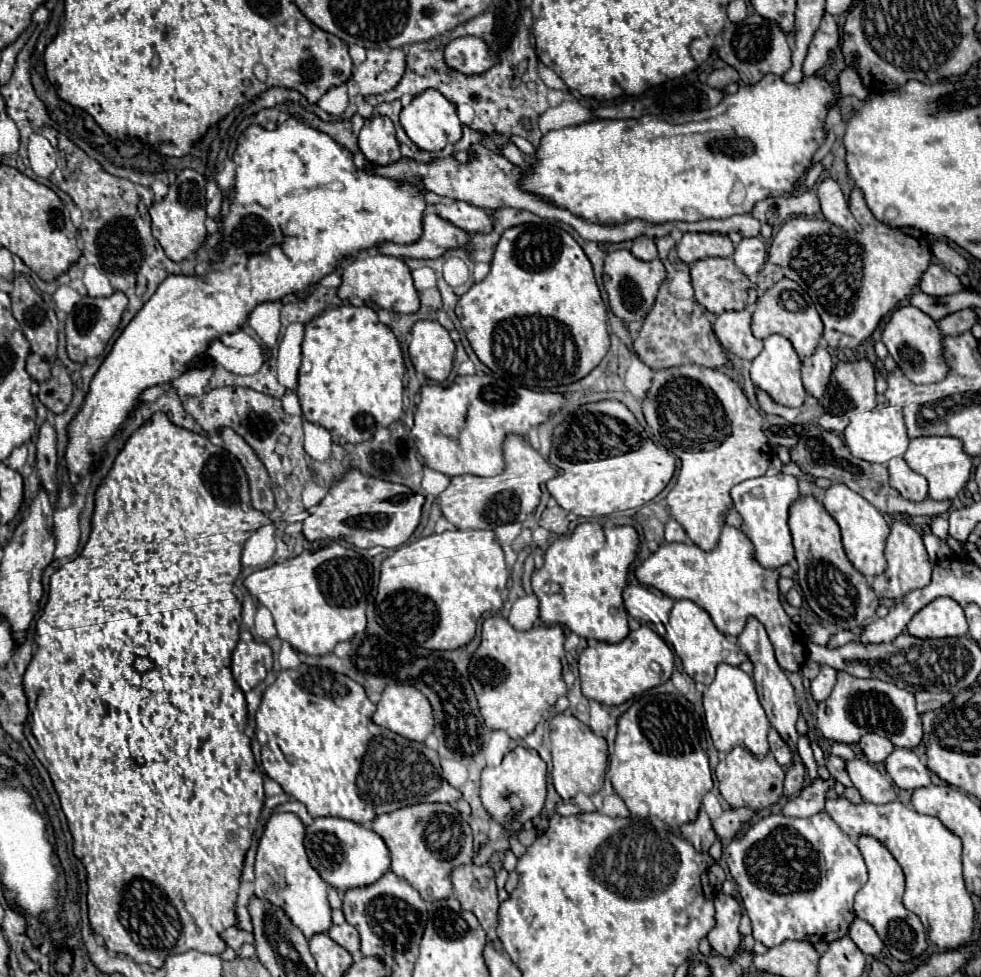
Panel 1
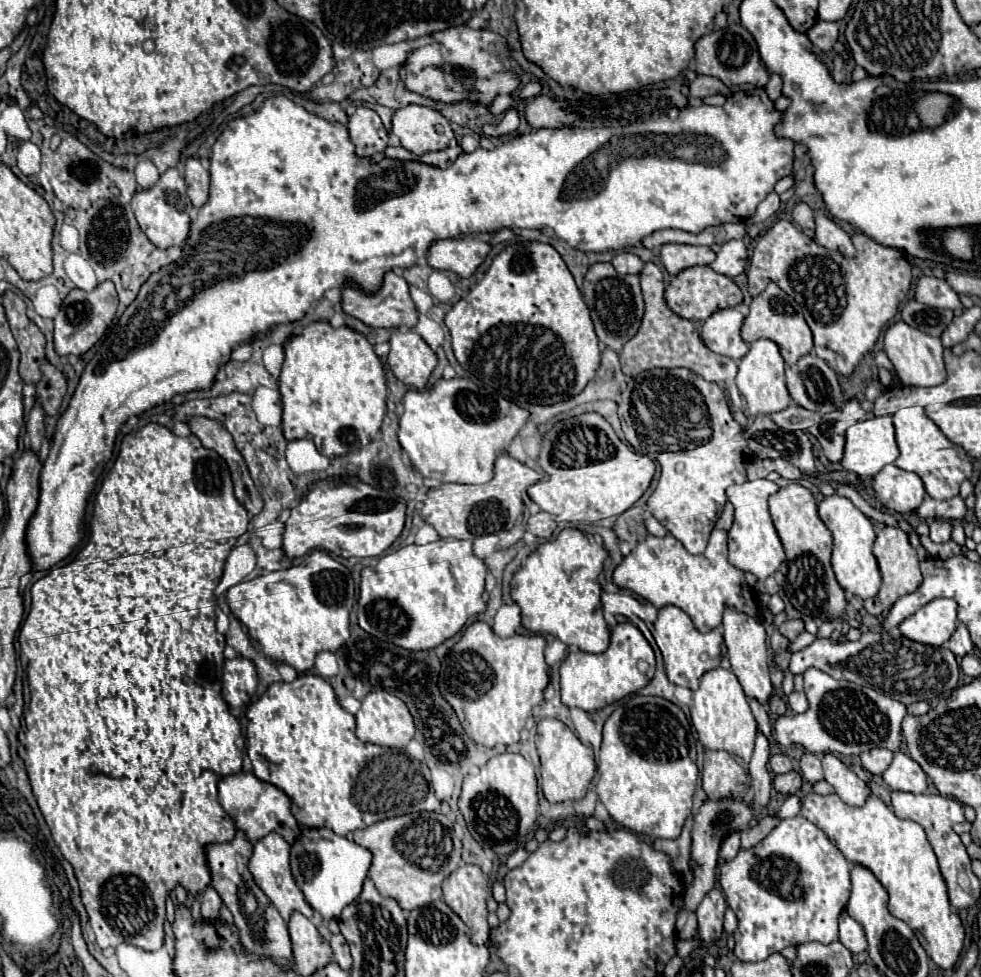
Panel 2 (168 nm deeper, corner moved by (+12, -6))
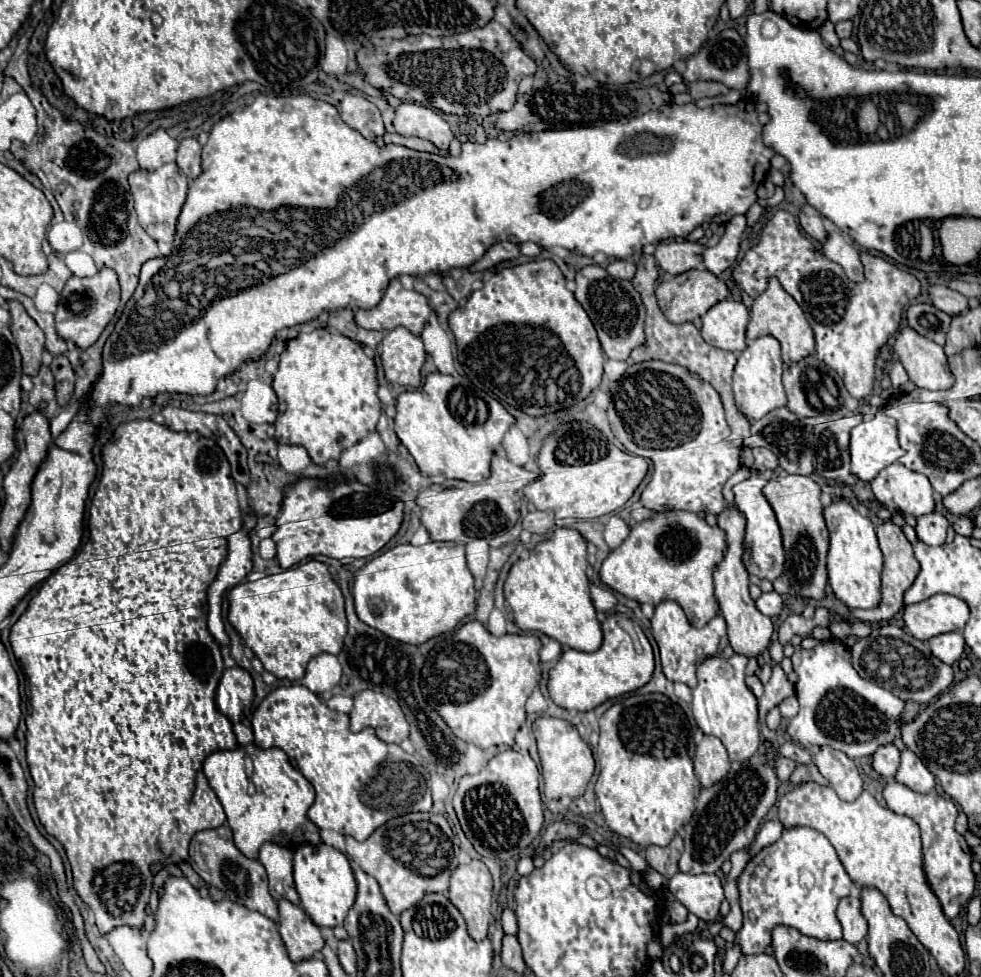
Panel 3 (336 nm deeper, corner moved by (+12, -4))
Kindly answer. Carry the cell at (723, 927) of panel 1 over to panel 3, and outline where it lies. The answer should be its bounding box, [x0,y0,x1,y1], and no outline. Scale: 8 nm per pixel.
[668,873,724,923]

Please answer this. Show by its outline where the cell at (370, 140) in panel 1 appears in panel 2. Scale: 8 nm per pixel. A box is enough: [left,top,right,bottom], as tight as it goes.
[348,105,388,157]

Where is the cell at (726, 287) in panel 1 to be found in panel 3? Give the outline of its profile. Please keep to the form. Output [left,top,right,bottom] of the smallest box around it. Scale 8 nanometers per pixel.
[656,269,730,323]

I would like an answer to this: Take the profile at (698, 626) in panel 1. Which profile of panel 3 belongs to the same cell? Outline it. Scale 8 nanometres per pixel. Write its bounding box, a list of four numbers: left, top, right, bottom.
[650,601,726,687]

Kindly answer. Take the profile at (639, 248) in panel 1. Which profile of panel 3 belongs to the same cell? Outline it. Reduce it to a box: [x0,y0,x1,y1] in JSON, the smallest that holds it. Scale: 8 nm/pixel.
[608,259,636,279]

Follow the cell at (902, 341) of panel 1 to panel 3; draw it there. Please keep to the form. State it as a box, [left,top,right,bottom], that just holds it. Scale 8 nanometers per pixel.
[892,327,954,391]

